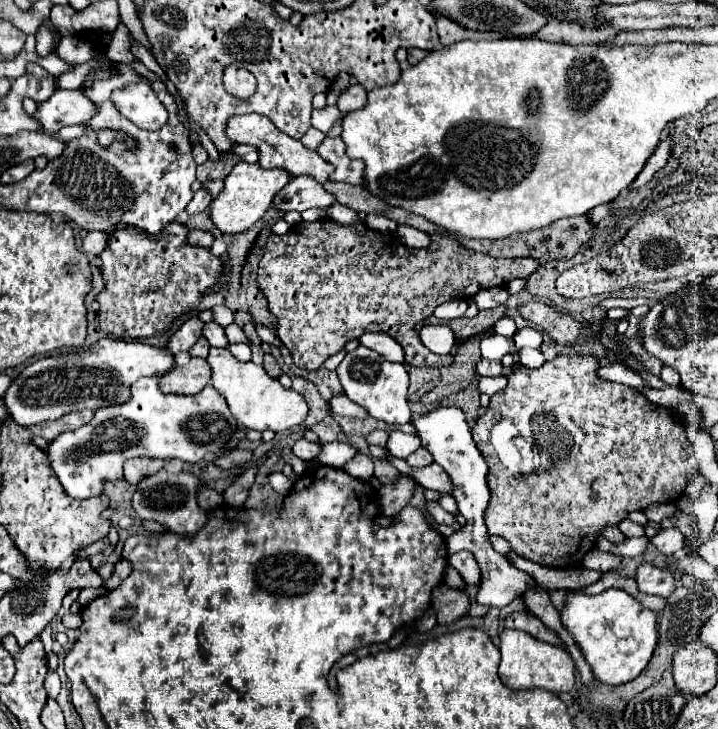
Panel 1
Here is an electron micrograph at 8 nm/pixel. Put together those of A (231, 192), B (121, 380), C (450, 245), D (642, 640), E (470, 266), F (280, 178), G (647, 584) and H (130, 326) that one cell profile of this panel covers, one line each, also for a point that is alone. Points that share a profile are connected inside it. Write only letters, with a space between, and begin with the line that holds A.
A F
B
C E
D
G
H

